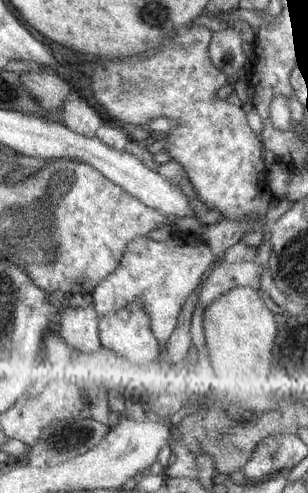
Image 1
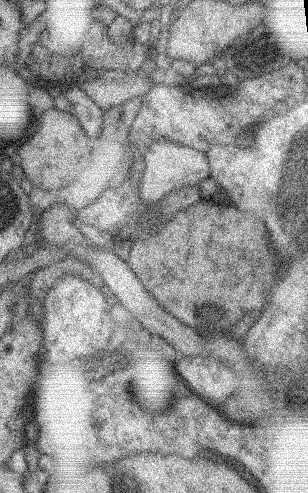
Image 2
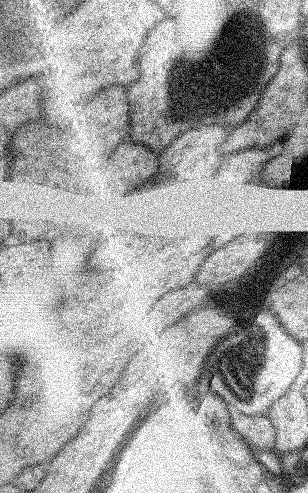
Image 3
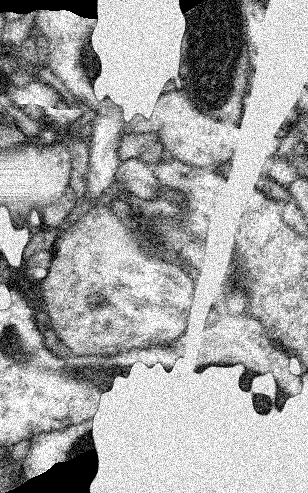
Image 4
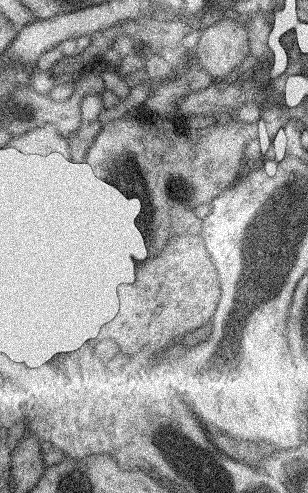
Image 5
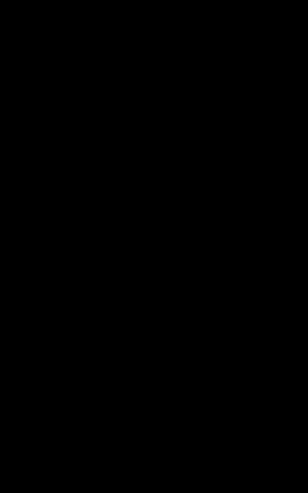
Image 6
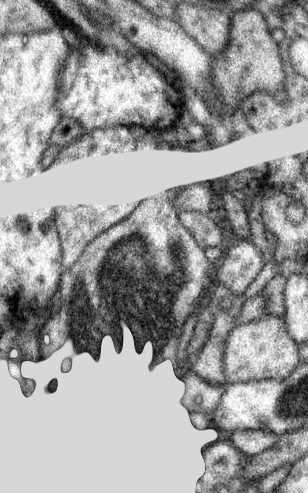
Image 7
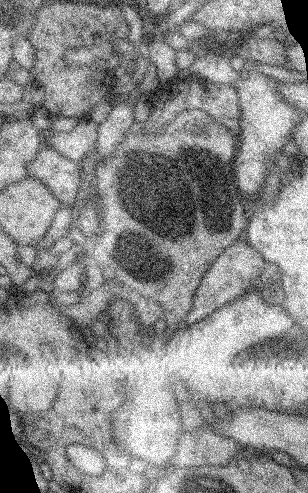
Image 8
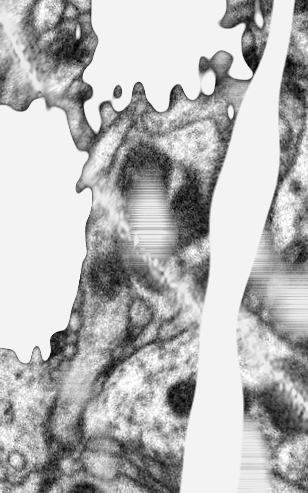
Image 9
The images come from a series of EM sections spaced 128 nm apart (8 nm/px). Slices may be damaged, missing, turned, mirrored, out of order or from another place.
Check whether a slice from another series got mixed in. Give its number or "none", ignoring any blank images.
3

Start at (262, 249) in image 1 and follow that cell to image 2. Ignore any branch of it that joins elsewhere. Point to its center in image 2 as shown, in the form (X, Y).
(80, 195)

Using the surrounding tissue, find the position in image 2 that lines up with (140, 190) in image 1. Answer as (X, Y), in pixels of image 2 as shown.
(136, 290)

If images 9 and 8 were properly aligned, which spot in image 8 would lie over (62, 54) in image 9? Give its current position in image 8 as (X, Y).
(16, 100)

